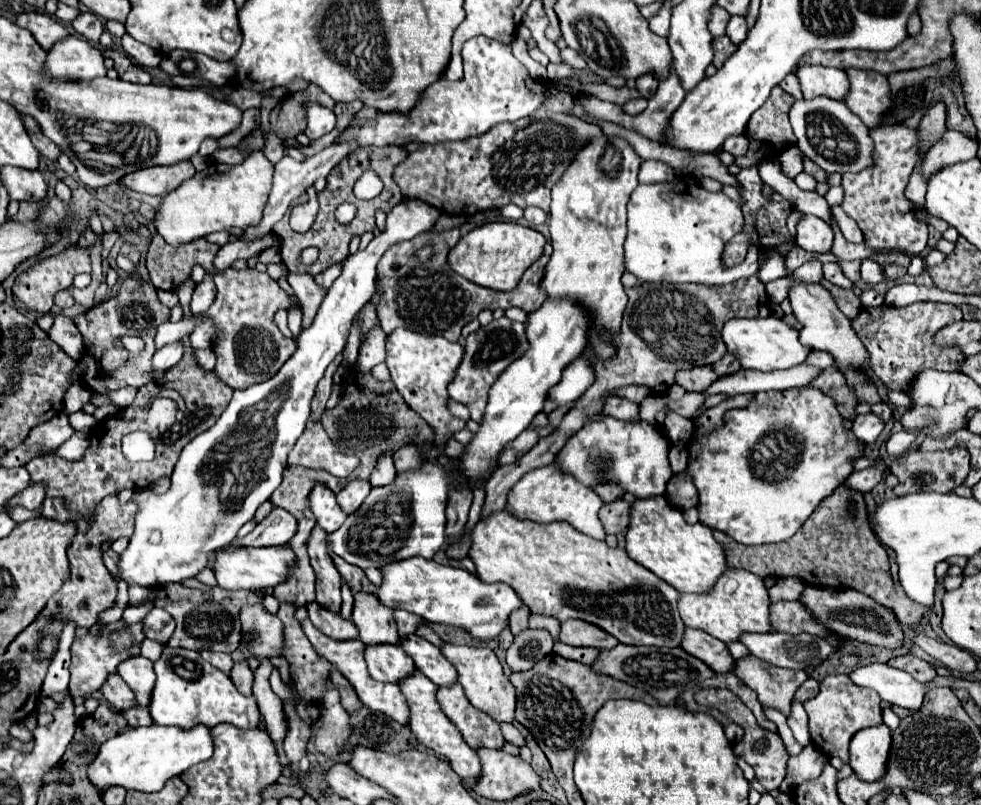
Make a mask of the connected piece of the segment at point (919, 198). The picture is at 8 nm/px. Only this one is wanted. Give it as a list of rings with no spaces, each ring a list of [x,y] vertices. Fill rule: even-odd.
[[[916,166],[916,170],[912,172],[912,176],[910,176],[910,182],[908,182],[908,186],[906,186],[904,194],[906,194],[906,198],[908,198],[908,200],[916,202],[918,206],[924,206],[926,184],[924,184],[924,180],[922,180],[922,174],[920,174],[920,166]]]

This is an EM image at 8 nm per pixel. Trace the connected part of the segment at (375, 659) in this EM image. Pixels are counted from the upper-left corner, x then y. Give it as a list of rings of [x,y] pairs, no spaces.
[[[378,644],[366,648],[368,672],[374,680],[398,684],[402,678],[416,672],[414,660],[396,644]]]

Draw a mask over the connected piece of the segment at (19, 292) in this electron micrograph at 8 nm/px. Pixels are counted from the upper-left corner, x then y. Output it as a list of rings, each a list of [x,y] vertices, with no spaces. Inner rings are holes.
[[[68,248],[64,250],[62,254],[58,256],[52,256],[48,260],[42,260],[40,264],[32,266],[30,270],[22,272],[16,282],[14,282],[14,296],[18,300],[22,300],[30,310],[38,312],[38,314],[46,314],[52,310],[54,306],[54,294],[58,290],[64,290],[64,288],[70,288],[72,286],[72,280],[76,274],[80,272],[90,272],[90,248]]]

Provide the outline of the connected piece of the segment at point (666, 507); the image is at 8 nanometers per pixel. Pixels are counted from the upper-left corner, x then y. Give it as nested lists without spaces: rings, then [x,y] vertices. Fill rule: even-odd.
[[[664,496],[636,500],[630,512],[630,528],[626,534],[626,552],[640,566],[652,570],[658,578],[674,586],[678,592],[704,594],[728,570],[724,548],[714,540],[712,530],[704,524],[688,524],[682,512],[672,508]]]

